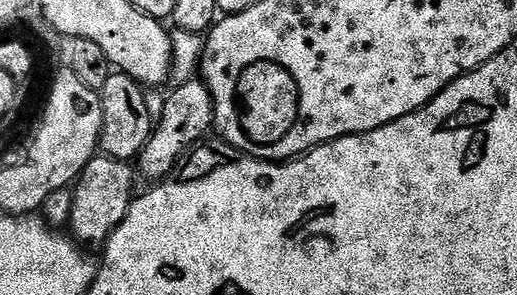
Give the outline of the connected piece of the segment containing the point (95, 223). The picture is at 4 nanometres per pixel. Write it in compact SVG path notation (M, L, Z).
M98 155L91 159L91 163L87 163L87 167L72 186L73 202L68 228L78 245L82 247L104 246L119 227L119 223L123 223L127 211L133 208L135 200L133 173L135 177L135 169L130 162L120 161L114 157Z

